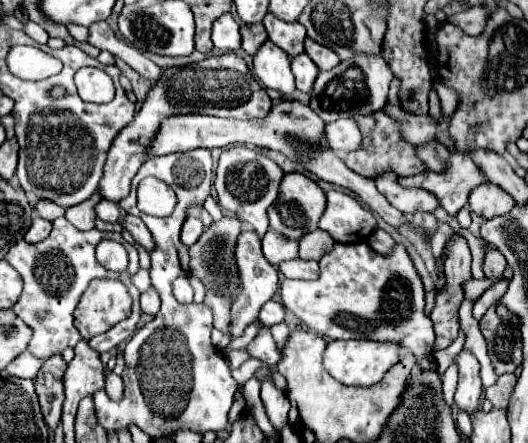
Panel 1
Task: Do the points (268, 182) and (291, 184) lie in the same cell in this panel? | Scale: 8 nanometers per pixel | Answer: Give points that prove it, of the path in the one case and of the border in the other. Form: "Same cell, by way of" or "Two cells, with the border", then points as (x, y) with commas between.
Two cells, with the border (269, 229), (268, 209), (277, 199), (279, 186), (284, 174)

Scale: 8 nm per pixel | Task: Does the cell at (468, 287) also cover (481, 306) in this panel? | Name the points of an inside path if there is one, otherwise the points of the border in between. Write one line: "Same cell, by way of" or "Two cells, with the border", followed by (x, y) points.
Two cells, with the border (472, 305), (476, 304), (476, 302), (481, 298), (483, 293), (489, 287), (495, 285), (496, 283), (502, 280)

